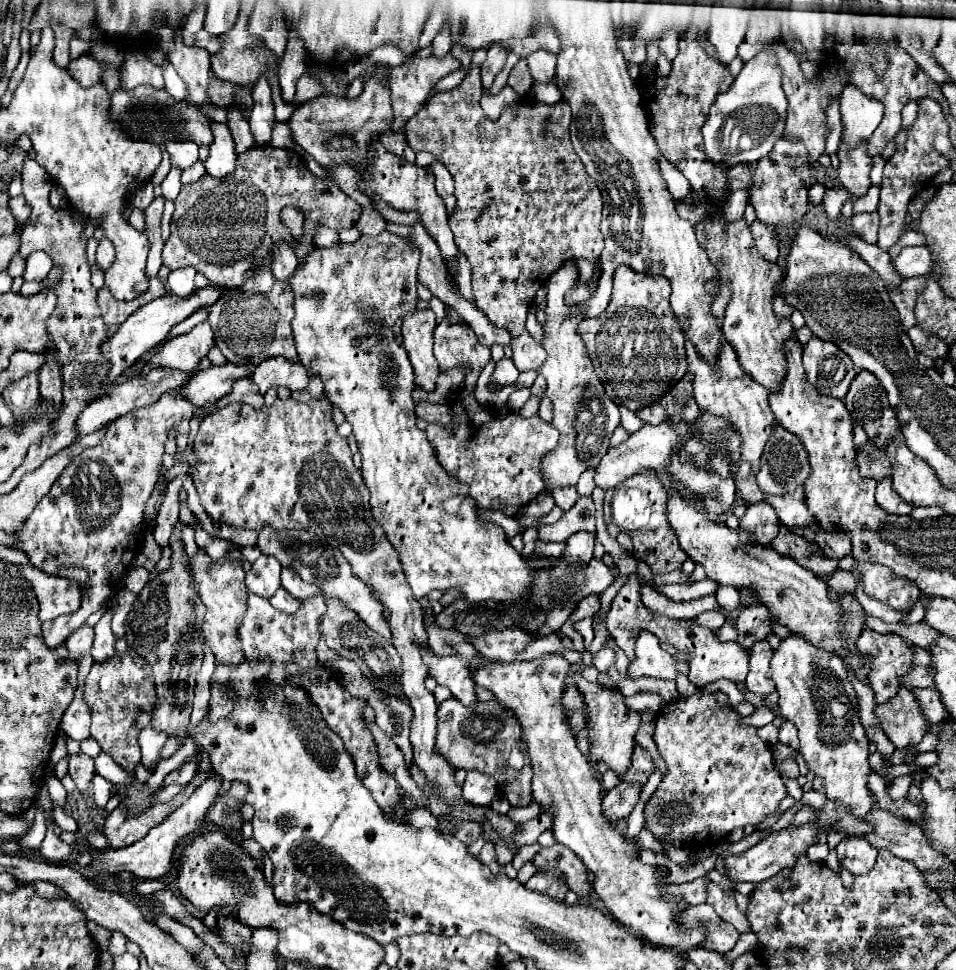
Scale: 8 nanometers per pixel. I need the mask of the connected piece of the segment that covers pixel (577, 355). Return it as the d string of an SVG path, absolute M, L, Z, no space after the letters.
M576 261L562 263L562 267L558 267L546 283L548 323L544 325L546 339L542 345L548 353L548 359L544 361L540 373L546 377L546 395L552 399L554 407L552 425L560 431L558 447L546 453L542 459L542 471L548 483L546 491L552 491L560 485L576 485L582 471L600 463L604 451L608 451L612 431L620 425L618 405L604 393L604 385L600 383L594 363L584 347L582 335L578 333L578 325L584 315L578 313L578 305L570 305L564 299L566 293L576 285L580 285L580 269Z

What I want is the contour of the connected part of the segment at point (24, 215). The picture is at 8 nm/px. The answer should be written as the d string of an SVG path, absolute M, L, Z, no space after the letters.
M24 195L10 199L10 209L12 209L14 217L16 217L20 223L26 223L26 221L28 221L28 215L30 215L30 205L26 203Z

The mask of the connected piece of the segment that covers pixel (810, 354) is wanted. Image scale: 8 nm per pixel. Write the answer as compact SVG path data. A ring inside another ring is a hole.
M812 337L804 347L804 369L808 381L820 391L820 395L832 395L842 399L856 377L856 369L848 355L834 343Z

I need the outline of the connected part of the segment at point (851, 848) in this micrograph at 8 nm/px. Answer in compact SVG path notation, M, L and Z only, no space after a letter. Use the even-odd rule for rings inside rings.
M842 839L836 847L838 861L846 867L852 875L864 875L874 867L878 849L874 849L866 839Z

